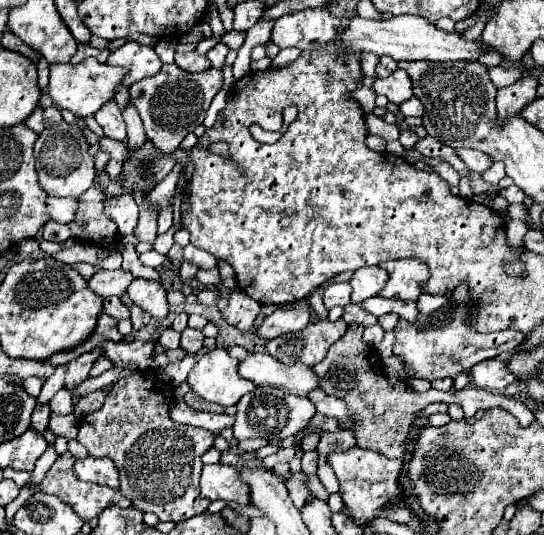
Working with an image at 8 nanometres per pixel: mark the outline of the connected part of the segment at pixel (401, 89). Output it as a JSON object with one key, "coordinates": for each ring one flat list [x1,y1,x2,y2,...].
{"coordinates":[[396,69,390,77,386,79,376,79,374,87,372,87,378,95,386,95,392,103,400,105,404,101,408,101,414,95,414,87,410,83,410,77,406,75,404,69]]}

